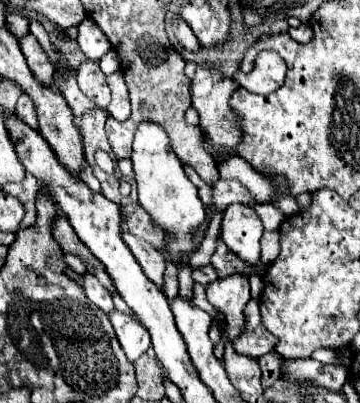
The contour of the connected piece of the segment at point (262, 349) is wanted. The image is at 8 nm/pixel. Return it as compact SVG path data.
M251 299L245 307L245 317L247 317L247 333L243 333L235 343L235 351L245 355L245 357L253 357L253 359L259 359L271 351L275 351L275 345L277 345L277 337L271 335L263 323L261 323L261 317L259 317L259 307L257 307L257 301Z

